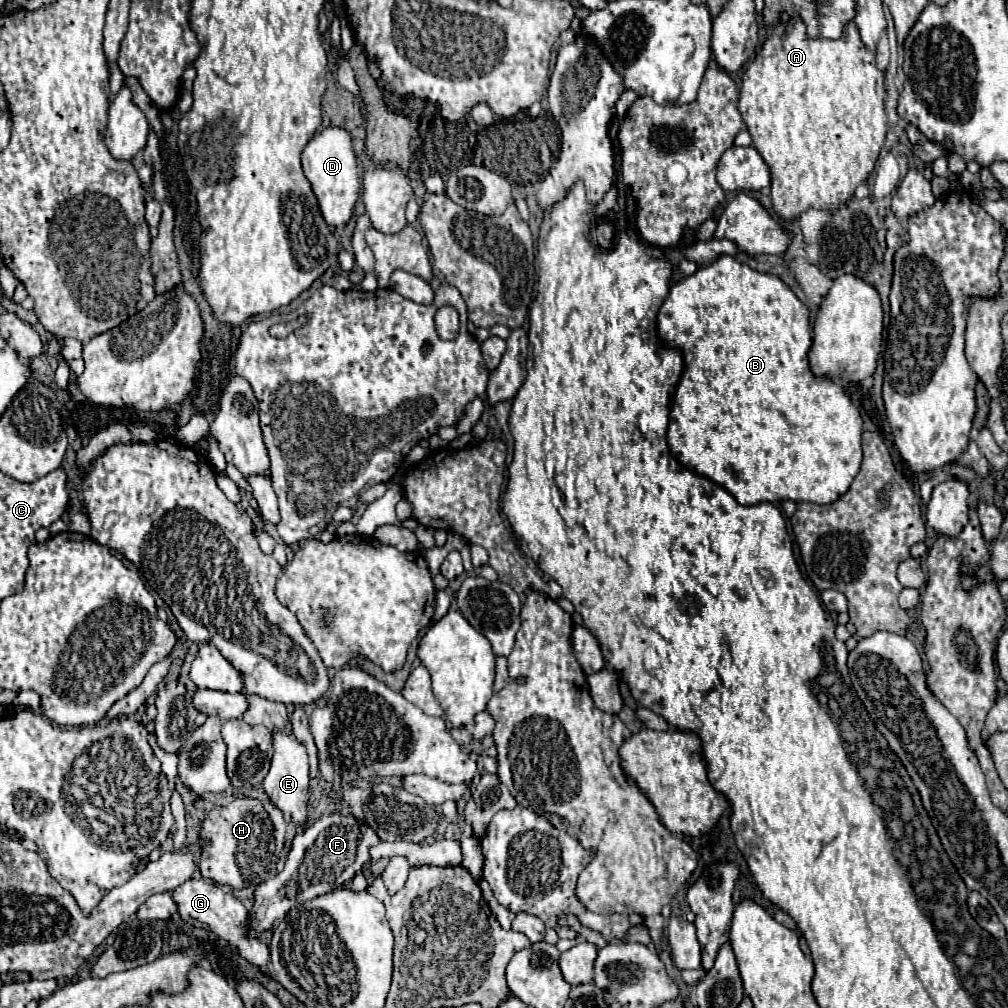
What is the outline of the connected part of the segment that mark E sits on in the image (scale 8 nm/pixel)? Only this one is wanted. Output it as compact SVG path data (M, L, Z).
M272 732L272 766L270 772L266 774L262 788L268 794L268 798L284 812L288 820L294 820L298 824L306 822L306 804L309 798L310 768L308 763L308 754L304 744L296 740L294 734L286 732Z

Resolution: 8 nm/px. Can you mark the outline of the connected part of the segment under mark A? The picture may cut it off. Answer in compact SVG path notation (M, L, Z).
M792 18L788 22L778 22L776 26L770 28L762 50L748 64L748 68L746 68L744 76L742 76L742 90L740 90L740 106L738 106L738 110L740 110L740 114L742 114L742 118L744 118L746 126L748 126L748 132L752 136L754 148L760 152L760 156L770 166L770 172L772 172L772 186L770 186L772 188L772 192L770 192L772 208L782 220L794 220L802 212L806 212L808 208L816 208L816 210L826 208L826 210L834 212L834 210L838 210L844 202L848 202L854 196L854 190L858 188L858 184L866 182L866 178L870 176L870 172L876 166L880 148L884 146L884 138L886 138L884 94L886 94L886 90L884 90L884 74L876 68L874 54L864 48L864 44L860 40L860 34L858 34L858 28L856 28L854 22L848 22L848 26L844 28L844 34L842 34L840 40L824 40L824 38L810 40L806 36L806 26L802 24L800 18Z

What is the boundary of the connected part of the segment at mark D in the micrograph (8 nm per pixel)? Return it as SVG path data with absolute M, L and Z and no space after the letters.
M328 126L316 132L302 152L302 168L312 184L326 224L344 226L350 220L354 204L360 196L360 170L358 158L352 150L350 132L338 126Z

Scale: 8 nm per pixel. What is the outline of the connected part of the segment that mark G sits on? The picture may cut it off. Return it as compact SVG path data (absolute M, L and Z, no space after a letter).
M192 878L192 880L184 882L182 886L176 886L172 890L172 898L174 898L174 902L178 906L178 914L184 922L188 922L192 926L198 926L198 928L212 930L218 938L236 946L242 958L260 966L262 972L268 972L266 970L266 964L270 960L268 946L262 938L246 938L248 936L248 922L250 922L248 910L230 892L224 892L224 890L220 890L220 886L216 886L212 882L206 882L202 878Z

